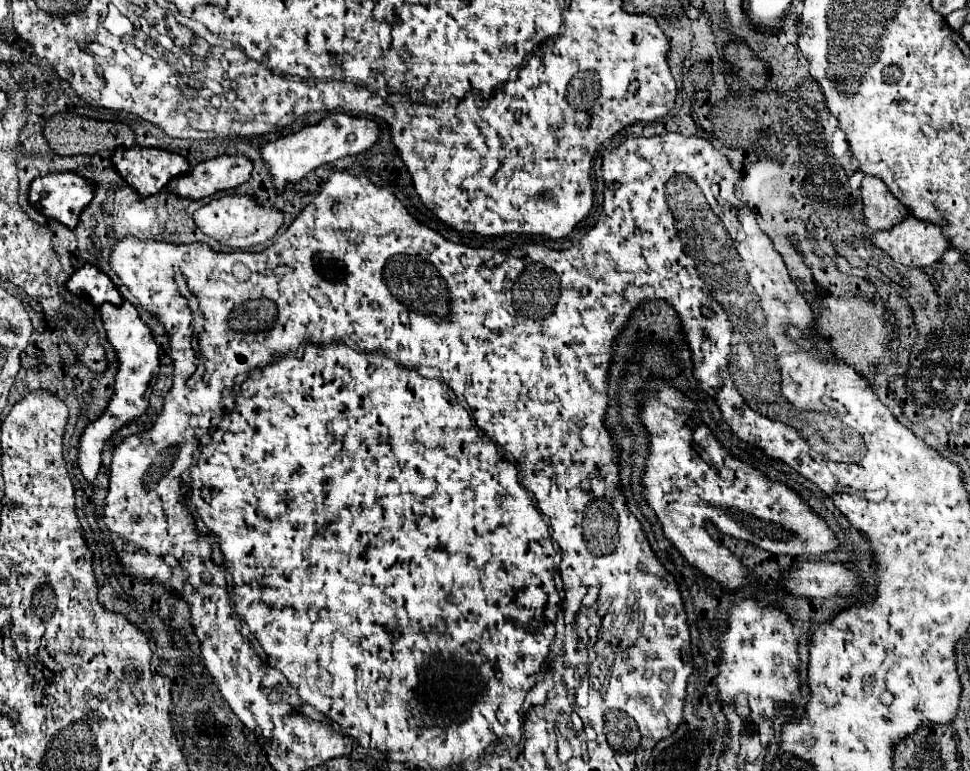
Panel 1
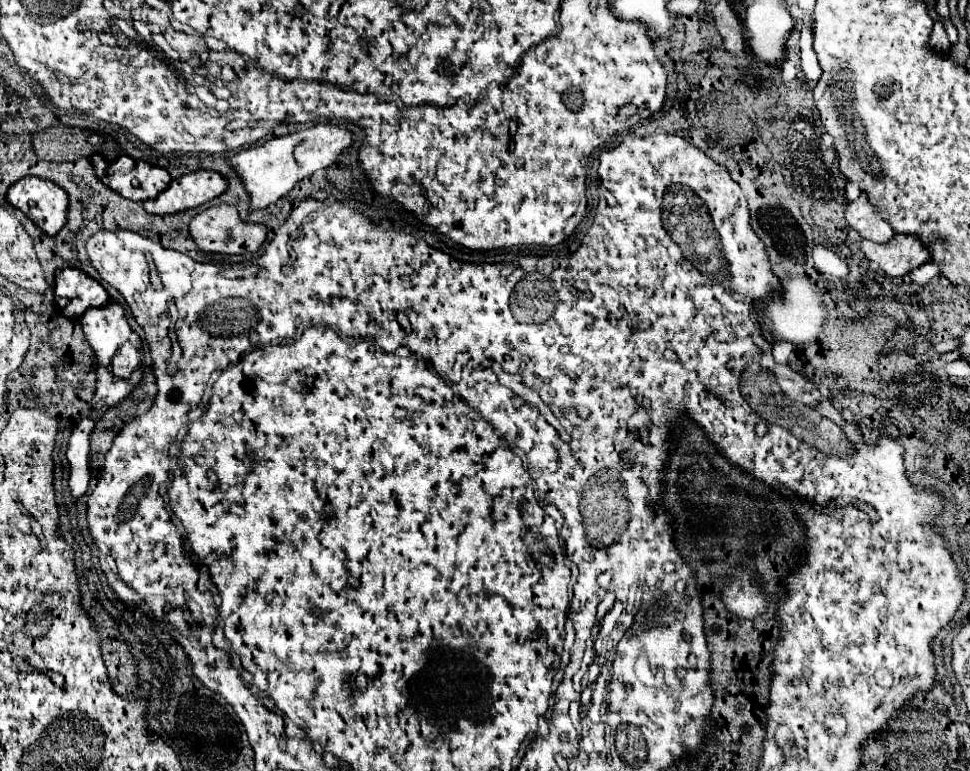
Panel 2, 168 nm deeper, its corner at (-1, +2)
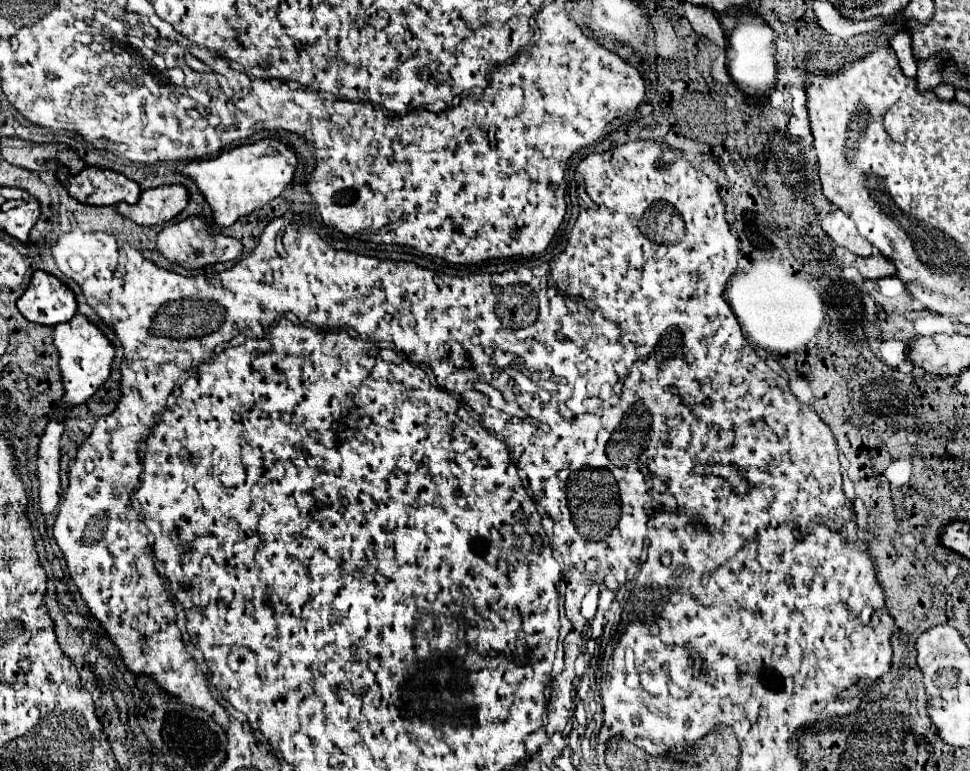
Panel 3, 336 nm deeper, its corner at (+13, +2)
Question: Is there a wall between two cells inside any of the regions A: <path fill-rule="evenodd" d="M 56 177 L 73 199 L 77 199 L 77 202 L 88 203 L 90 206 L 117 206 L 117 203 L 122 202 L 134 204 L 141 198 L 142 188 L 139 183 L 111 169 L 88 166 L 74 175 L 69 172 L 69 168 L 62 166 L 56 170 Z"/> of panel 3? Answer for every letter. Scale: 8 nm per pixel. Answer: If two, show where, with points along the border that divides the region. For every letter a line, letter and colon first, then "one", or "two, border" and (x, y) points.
A: one

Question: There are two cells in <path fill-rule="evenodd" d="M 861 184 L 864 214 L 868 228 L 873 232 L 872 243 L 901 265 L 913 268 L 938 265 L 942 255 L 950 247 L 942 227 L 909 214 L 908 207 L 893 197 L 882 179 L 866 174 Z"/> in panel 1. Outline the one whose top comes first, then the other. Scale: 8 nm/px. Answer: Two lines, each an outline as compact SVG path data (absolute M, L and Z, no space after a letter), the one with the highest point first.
M866 174L861 184L864 214L870 231L891 229L909 215L908 207L893 197L882 179Z
M911 214L897 225L893 225L891 229L873 232L871 241L894 261L913 268L938 265L941 262L942 255L950 247L946 234L942 232L940 225L935 225Z

